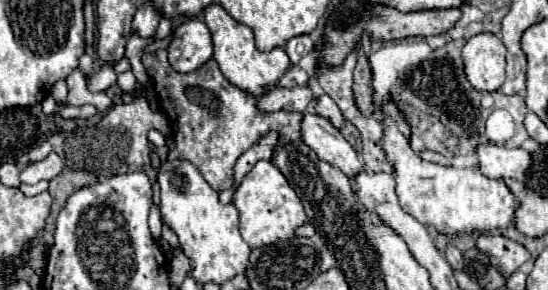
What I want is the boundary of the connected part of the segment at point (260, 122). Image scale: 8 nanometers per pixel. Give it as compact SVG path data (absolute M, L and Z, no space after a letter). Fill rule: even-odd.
M158 50L154 54L144 54L142 64L148 72L148 76L154 80L154 86L162 98L164 114L172 122L174 142L176 146L170 150L168 160L188 160L192 162L204 176L204 180L216 190L222 192L232 186L232 166L236 158L256 142L256 138L264 136L268 130L278 130L282 134L280 144L288 140L300 140L300 124L302 114L300 112L262 112L258 110L256 102L258 96L252 96L250 92L236 88L230 84L216 62L210 64L210 72L194 70L190 74L176 72L168 62L168 52ZM188 88L200 88L208 90L210 94L206 102L194 102L188 98Z

